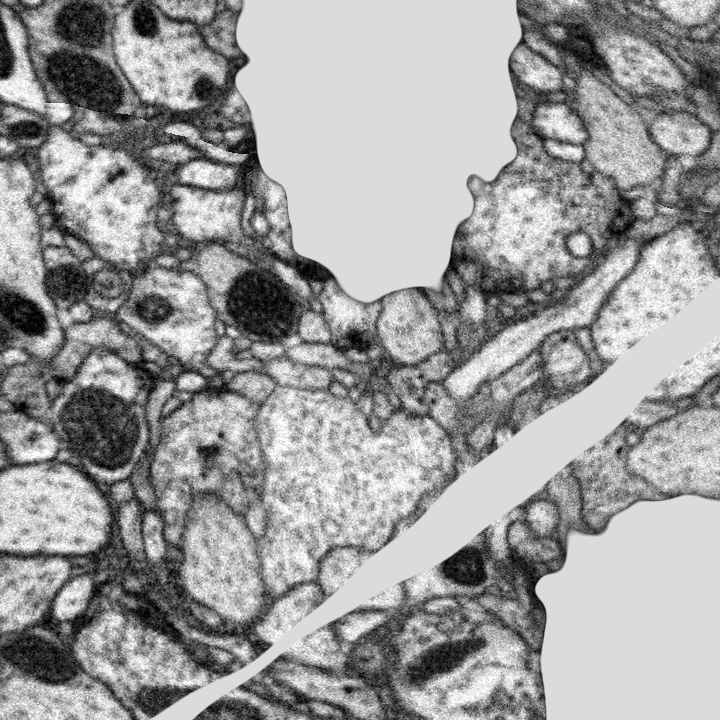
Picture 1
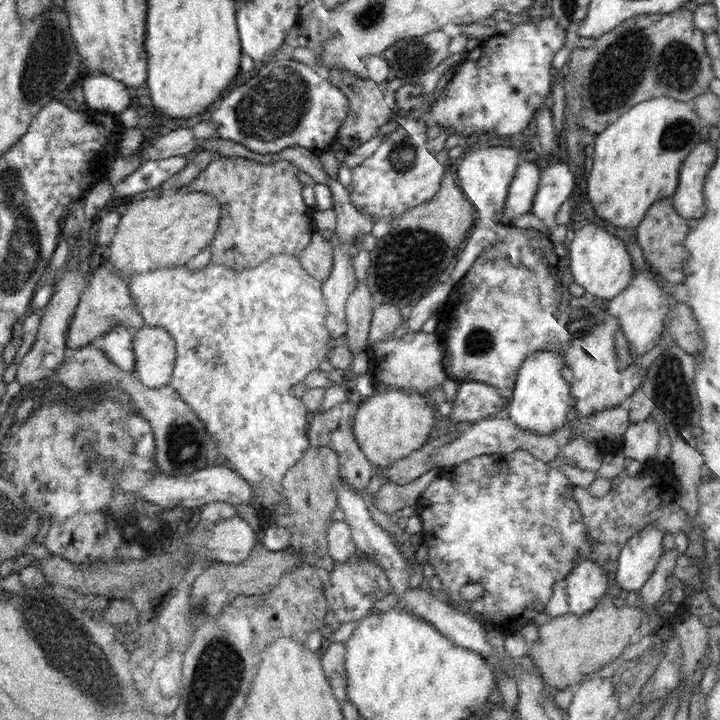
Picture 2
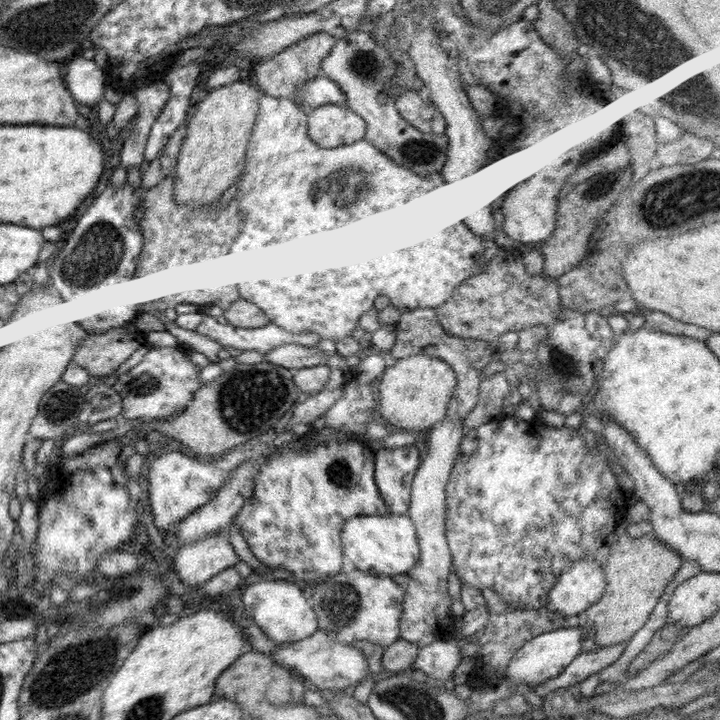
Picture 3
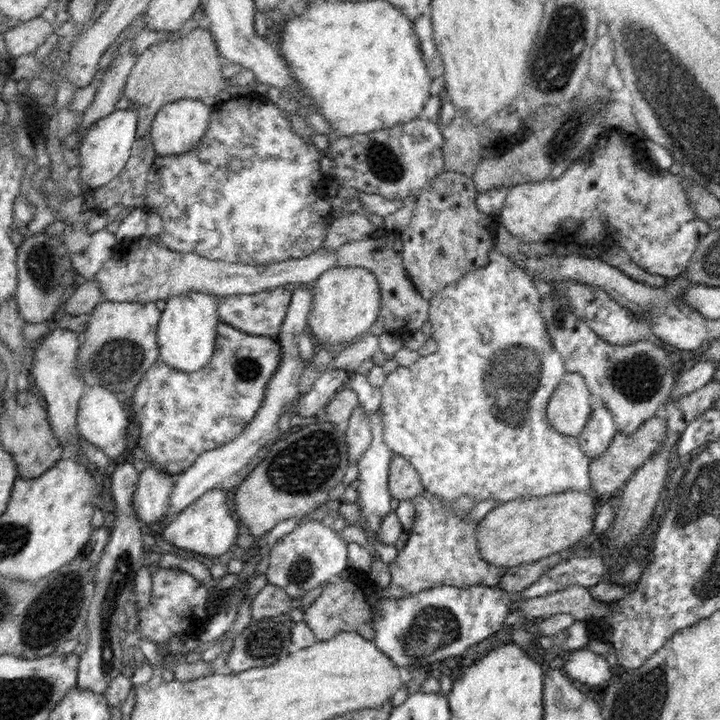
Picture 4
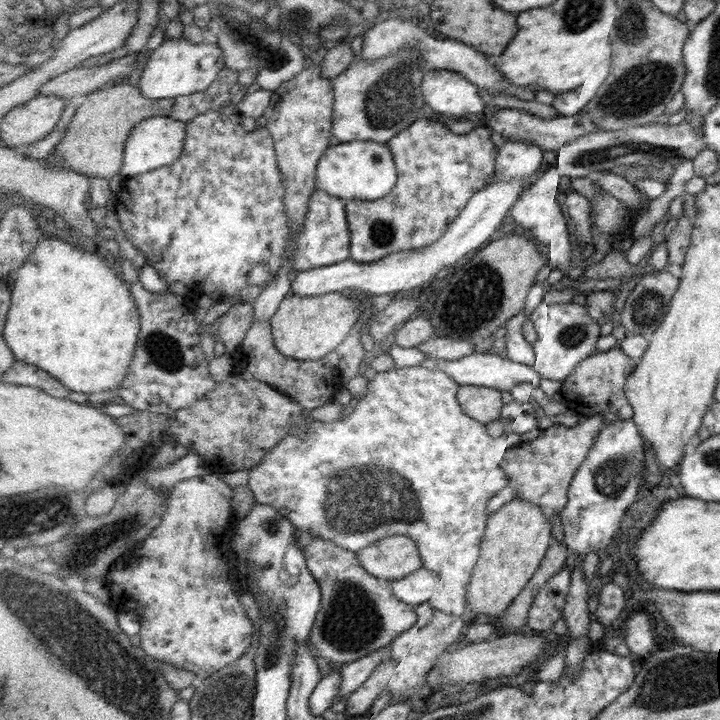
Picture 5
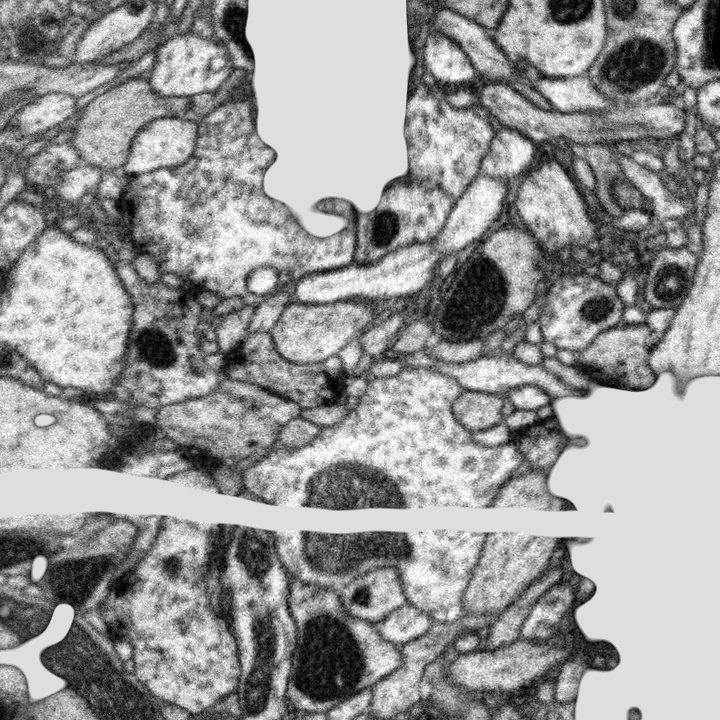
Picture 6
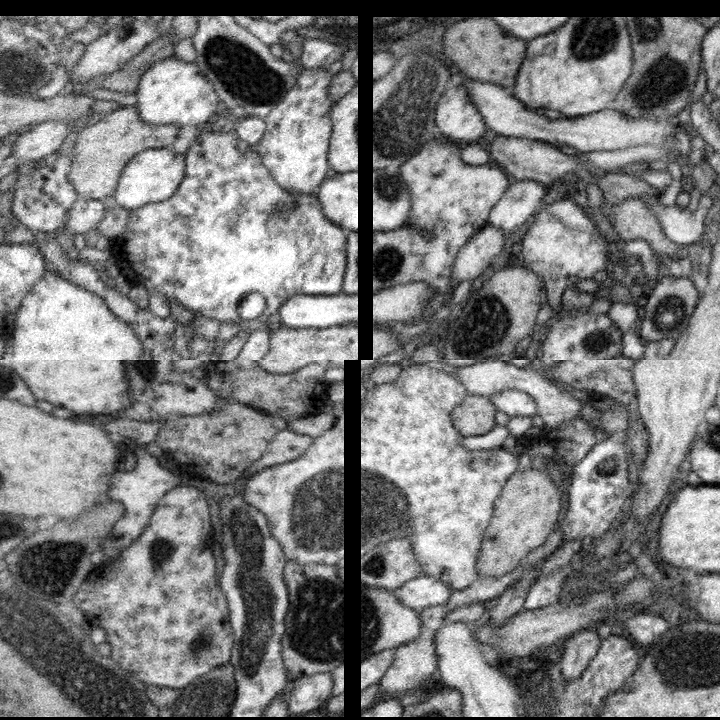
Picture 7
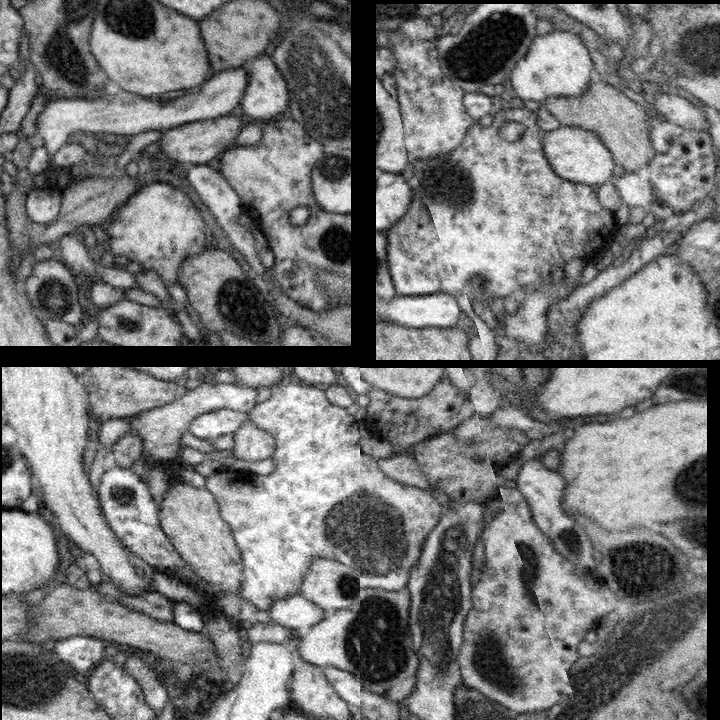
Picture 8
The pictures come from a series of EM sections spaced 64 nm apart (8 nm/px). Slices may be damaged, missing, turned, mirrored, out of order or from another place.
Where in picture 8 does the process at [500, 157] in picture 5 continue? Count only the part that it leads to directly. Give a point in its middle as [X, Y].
[214, 190]

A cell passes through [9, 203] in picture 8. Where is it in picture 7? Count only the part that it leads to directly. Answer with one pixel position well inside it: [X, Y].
[632, 220]

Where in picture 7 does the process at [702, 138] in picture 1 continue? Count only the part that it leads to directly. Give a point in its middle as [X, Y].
[42, 140]

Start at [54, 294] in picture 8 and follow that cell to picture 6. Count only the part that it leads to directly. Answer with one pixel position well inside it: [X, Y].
[671, 274]

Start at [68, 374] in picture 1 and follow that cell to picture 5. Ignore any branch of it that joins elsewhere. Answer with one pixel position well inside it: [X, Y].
[596, 385]

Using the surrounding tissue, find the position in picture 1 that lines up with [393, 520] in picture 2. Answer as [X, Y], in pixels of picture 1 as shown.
[493, 324]

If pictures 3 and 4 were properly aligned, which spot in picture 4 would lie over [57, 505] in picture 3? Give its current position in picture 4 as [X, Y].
[175, 633]

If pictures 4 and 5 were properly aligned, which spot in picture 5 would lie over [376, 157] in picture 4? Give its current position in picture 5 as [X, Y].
[160, 342]

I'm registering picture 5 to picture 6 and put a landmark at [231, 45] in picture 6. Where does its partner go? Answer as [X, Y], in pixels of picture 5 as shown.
[222, 47]

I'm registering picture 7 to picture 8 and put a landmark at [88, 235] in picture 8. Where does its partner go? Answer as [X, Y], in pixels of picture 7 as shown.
[637, 253]

